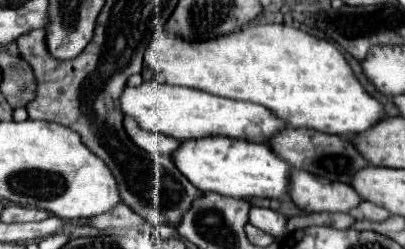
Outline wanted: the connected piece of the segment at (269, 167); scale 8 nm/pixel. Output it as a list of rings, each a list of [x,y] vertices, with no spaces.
[[[223,136],[182,141],[172,154],[172,162],[196,188],[200,188],[200,192],[218,192],[232,198],[284,198],[288,194],[288,176],[292,172],[292,166],[278,158],[266,144]]]

